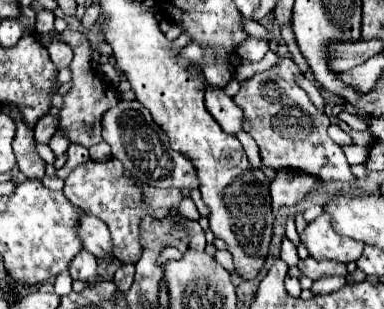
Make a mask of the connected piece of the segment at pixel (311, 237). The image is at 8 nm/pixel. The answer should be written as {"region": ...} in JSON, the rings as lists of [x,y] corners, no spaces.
{"region":[[[319,215],[307,225],[307,229],[301,233],[301,243],[307,247],[309,257],[317,261],[327,259],[337,263],[357,261],[365,247],[365,243],[361,241],[341,239],[341,235],[333,231],[327,215]]]}

